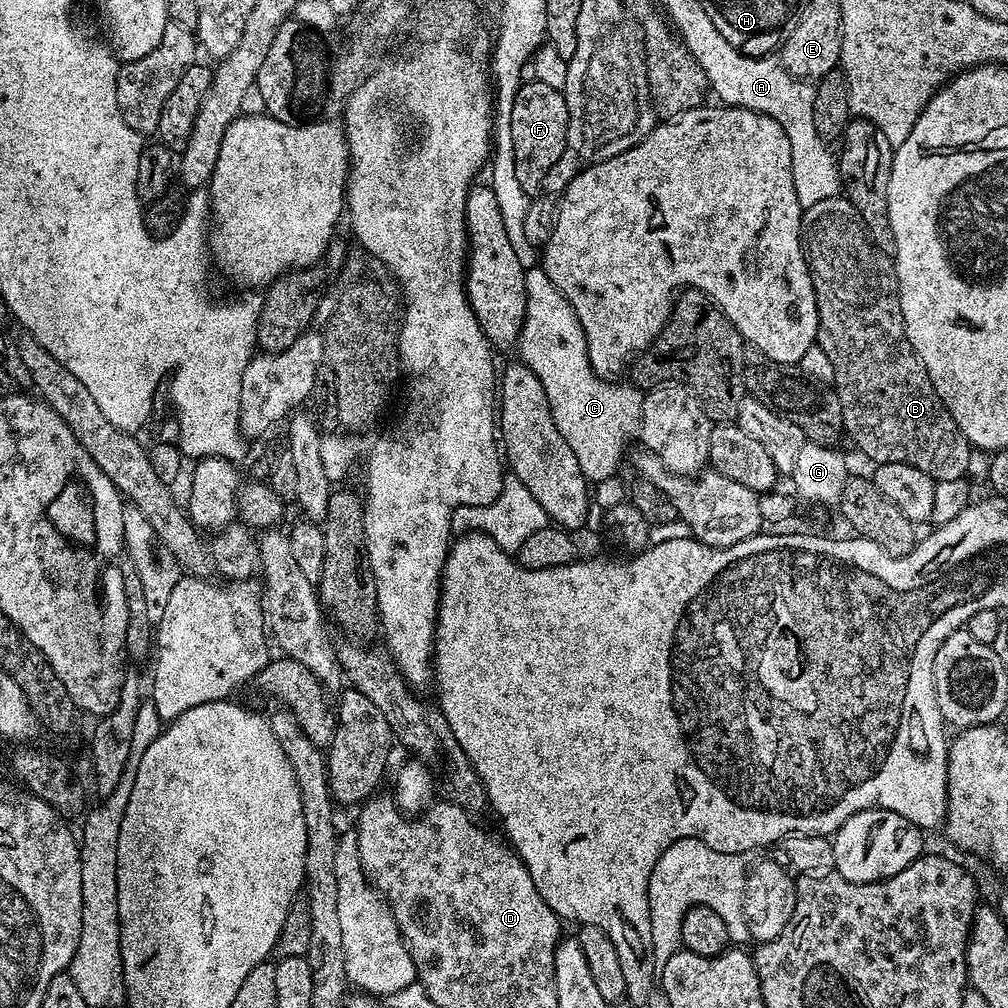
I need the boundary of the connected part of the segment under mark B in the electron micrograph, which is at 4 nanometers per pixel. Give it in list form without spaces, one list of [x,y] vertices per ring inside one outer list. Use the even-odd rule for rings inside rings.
[[[840,194],[803,209],[800,246],[804,249],[804,260],[812,276],[818,306],[816,344],[826,352],[833,366],[831,383],[836,386],[834,400],[842,406],[847,439],[852,439],[860,447],[861,454],[872,459],[873,465],[900,462],[915,466],[922,470],[922,474],[930,474],[935,481],[965,479],[969,475],[967,472],[972,464],[974,449],[938,398],[926,374],[926,366],[922,366],[910,346],[904,329],[893,257],[874,246],[858,210],[854,210],[854,206],[850,206],[850,202]]]

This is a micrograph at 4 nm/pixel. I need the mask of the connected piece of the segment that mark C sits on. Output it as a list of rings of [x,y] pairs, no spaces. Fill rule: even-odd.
[[[543,267],[524,273],[524,324],[520,327],[519,359],[542,382],[557,430],[570,446],[584,479],[594,484],[594,504],[607,510],[625,503],[626,484],[612,476],[620,455],[640,426],[641,389],[595,376],[588,361],[588,344],[572,308],[553,287]]]

